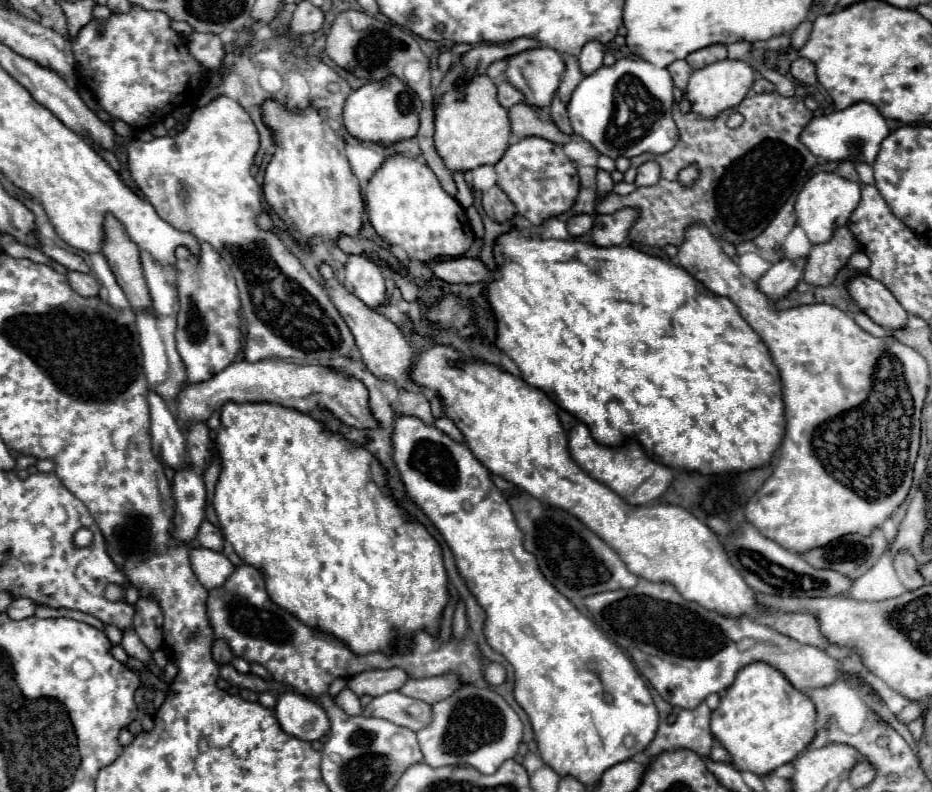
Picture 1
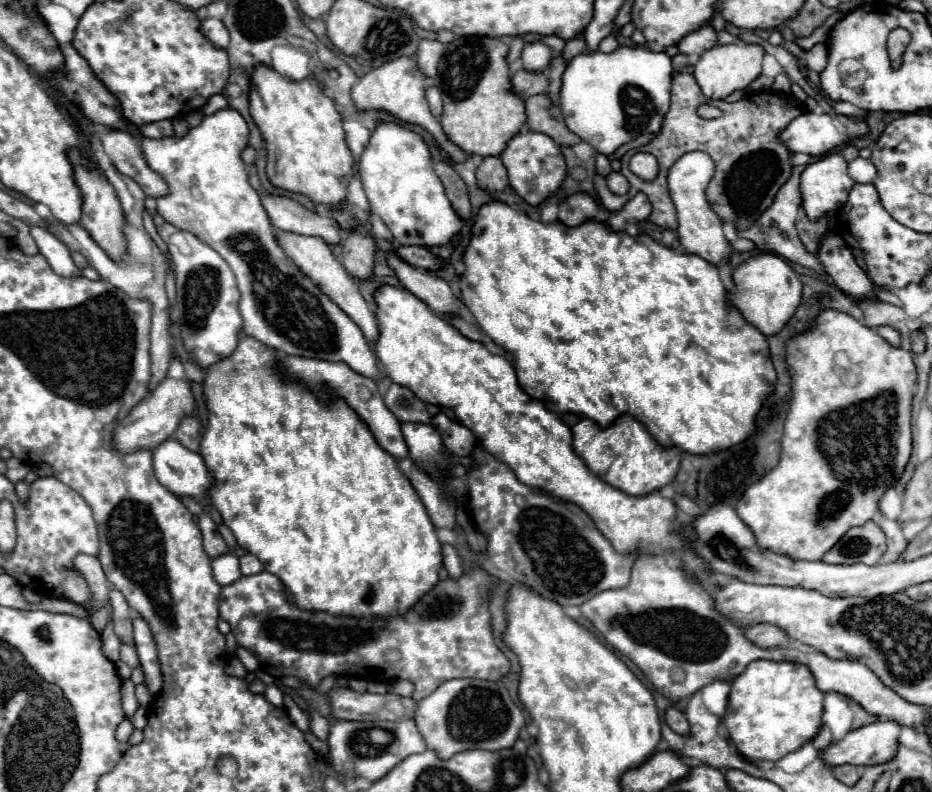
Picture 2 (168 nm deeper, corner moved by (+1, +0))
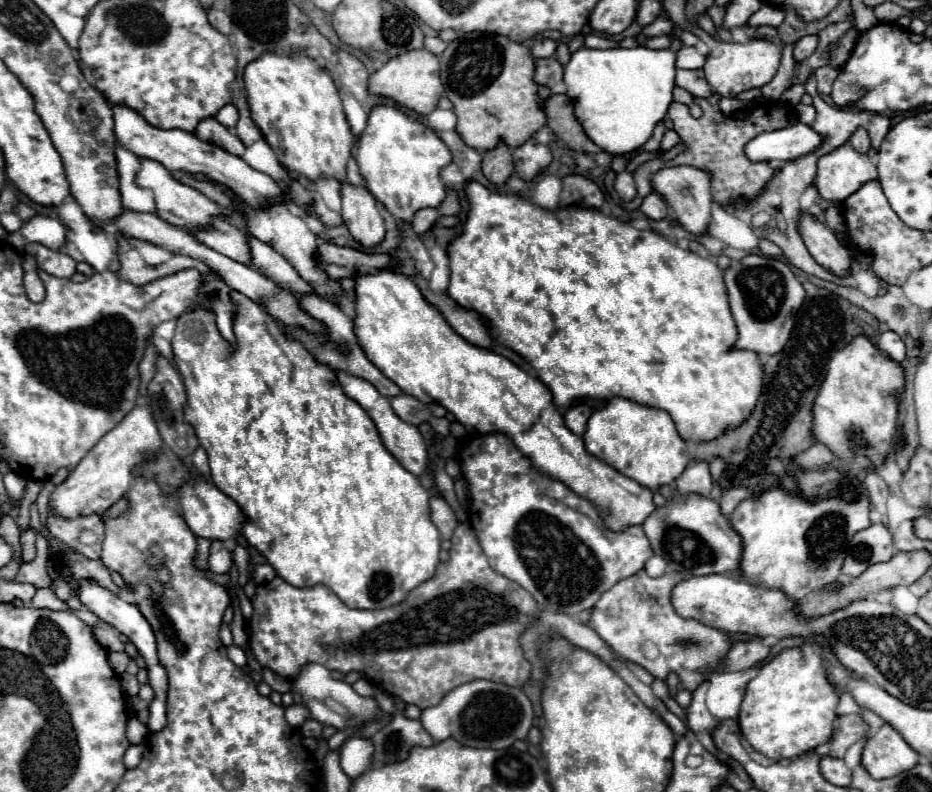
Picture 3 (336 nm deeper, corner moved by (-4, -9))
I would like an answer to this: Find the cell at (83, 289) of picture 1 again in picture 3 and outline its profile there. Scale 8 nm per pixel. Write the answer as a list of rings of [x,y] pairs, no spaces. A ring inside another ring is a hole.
[[[37,245],[35,259],[37,259],[37,267],[53,277],[69,279],[75,273],[75,261],[67,257],[67,253],[63,251],[53,251],[45,245]]]

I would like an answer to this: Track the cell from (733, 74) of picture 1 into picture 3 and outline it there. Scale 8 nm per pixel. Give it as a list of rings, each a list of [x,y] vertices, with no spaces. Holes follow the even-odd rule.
[[[695,27],[695,31],[691,31],[691,33],[699,35],[699,39],[703,39],[711,49],[711,53],[707,55],[707,63],[705,63],[703,71],[705,71],[705,77],[711,83],[713,91],[719,93],[721,97],[735,97],[741,91],[747,91],[753,87],[763,87],[765,83],[769,83],[773,79],[773,75],[779,69],[783,45],[777,41],[751,39],[747,43],[723,43],[719,39],[709,37],[699,27]]]

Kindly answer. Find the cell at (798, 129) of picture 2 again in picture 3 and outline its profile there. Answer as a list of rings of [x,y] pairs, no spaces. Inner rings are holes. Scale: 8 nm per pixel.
[[[803,123],[785,129],[761,133],[745,145],[745,155],[751,161],[793,161],[811,153],[821,145],[821,137]]]

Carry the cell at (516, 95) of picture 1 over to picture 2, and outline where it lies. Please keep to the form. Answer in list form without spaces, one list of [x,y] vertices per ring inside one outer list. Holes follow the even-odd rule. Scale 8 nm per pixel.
[[[518,70],[512,76],[512,92],[516,96],[520,96],[520,98],[528,98],[528,96],[534,96],[534,94],[542,94],[546,86],[548,86],[546,74],[534,74],[534,72]]]

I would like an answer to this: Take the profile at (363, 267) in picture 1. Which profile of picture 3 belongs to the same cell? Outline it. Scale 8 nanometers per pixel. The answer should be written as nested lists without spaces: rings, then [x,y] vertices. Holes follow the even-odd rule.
[[[347,181],[341,183],[341,215],[351,235],[363,247],[375,247],[383,241],[385,223],[377,209],[375,197],[369,193],[365,185],[351,185]]]

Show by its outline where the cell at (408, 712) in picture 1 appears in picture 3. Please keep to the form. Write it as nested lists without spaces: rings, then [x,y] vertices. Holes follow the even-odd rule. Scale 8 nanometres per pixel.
[[[319,663],[303,665],[299,675],[295,679],[291,679],[291,691],[301,695],[301,703],[307,705],[313,719],[317,719],[323,725],[337,727],[341,731],[361,723],[361,721],[371,721],[371,719],[377,719],[379,715],[383,715],[375,699],[367,699],[367,697],[357,695],[353,691],[353,687],[347,685],[345,681],[335,681],[331,677],[329,669],[319,665]]]

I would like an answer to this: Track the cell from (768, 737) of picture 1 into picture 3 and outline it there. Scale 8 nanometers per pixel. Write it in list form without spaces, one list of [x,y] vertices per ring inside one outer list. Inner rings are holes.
[[[803,643],[801,647],[783,649],[757,671],[747,685],[737,723],[743,739],[755,751],[773,761],[781,757],[795,759],[831,739],[837,703],[839,693],[827,677],[823,647],[819,643]]]

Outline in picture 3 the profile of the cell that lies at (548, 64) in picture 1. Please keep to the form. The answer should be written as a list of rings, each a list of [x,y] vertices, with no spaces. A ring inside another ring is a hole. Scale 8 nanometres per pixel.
[[[537,39],[531,43],[531,53],[535,59],[551,57],[551,55],[555,55],[555,47],[557,47],[557,43],[553,39]]]

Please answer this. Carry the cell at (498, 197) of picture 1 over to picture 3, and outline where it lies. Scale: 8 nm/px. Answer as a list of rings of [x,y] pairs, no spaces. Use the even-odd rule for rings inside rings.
[[[501,141],[495,149],[485,151],[483,155],[483,175],[495,183],[495,185],[503,185],[509,175],[513,173],[513,157],[511,157],[511,149]]]

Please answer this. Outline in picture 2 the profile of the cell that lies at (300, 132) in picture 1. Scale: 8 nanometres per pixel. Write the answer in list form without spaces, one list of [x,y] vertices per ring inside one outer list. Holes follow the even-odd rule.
[[[258,66],[250,80],[250,114],[266,140],[266,174],[272,186],[294,194],[304,194],[314,204],[322,204],[328,210],[338,210],[348,196],[348,184],[354,178],[354,160],[346,146],[342,116],[338,114],[334,102],[322,92],[318,82],[312,76],[302,82],[290,82],[276,70]]]

